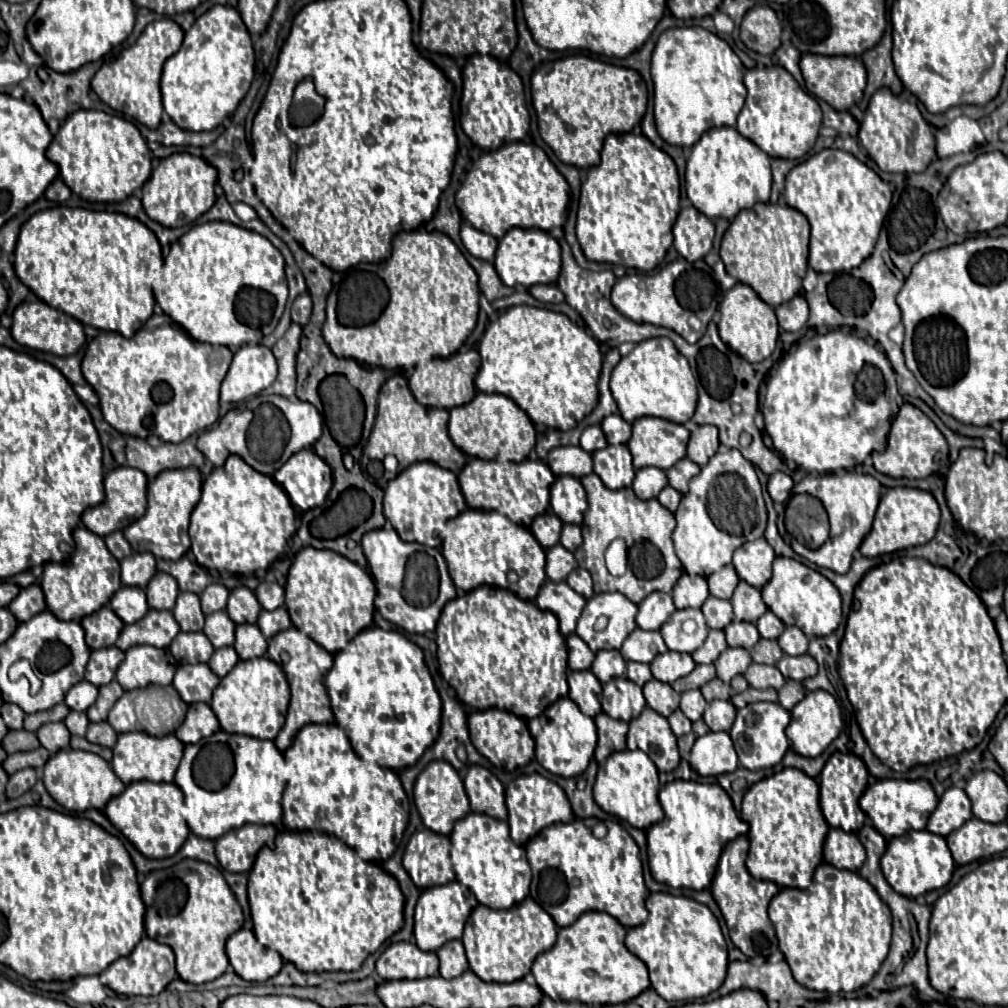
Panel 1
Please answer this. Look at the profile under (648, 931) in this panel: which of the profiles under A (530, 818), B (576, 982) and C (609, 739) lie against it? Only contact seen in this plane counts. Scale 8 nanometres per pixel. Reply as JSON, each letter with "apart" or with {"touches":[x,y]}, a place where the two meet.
{"A":"apart","B":{"touches":[638,958]},"C":"apart"}

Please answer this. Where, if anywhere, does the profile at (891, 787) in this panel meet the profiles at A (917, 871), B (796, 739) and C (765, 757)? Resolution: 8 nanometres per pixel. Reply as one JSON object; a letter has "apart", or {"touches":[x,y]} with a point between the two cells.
{"A":{"touches":[907,832]},"B":"apart","C":"apart"}

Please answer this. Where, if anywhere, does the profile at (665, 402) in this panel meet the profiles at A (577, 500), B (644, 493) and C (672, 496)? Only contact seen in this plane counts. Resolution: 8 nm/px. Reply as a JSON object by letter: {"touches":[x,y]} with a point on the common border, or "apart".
{"A":"apart","B":"apart","C":"apart"}

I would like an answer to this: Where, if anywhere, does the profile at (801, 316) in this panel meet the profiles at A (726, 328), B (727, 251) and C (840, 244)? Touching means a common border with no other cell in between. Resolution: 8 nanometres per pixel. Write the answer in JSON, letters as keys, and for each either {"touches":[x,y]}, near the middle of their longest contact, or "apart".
{"A":{"touches":[777,319]},"B":{"touches":[788,301]},"C":"apart"}

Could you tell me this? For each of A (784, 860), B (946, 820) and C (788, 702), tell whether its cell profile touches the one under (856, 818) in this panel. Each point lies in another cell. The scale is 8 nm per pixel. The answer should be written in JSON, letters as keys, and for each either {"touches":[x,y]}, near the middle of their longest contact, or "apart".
{"A":{"touches":[820,805]},"B":"apart","C":"apart"}

